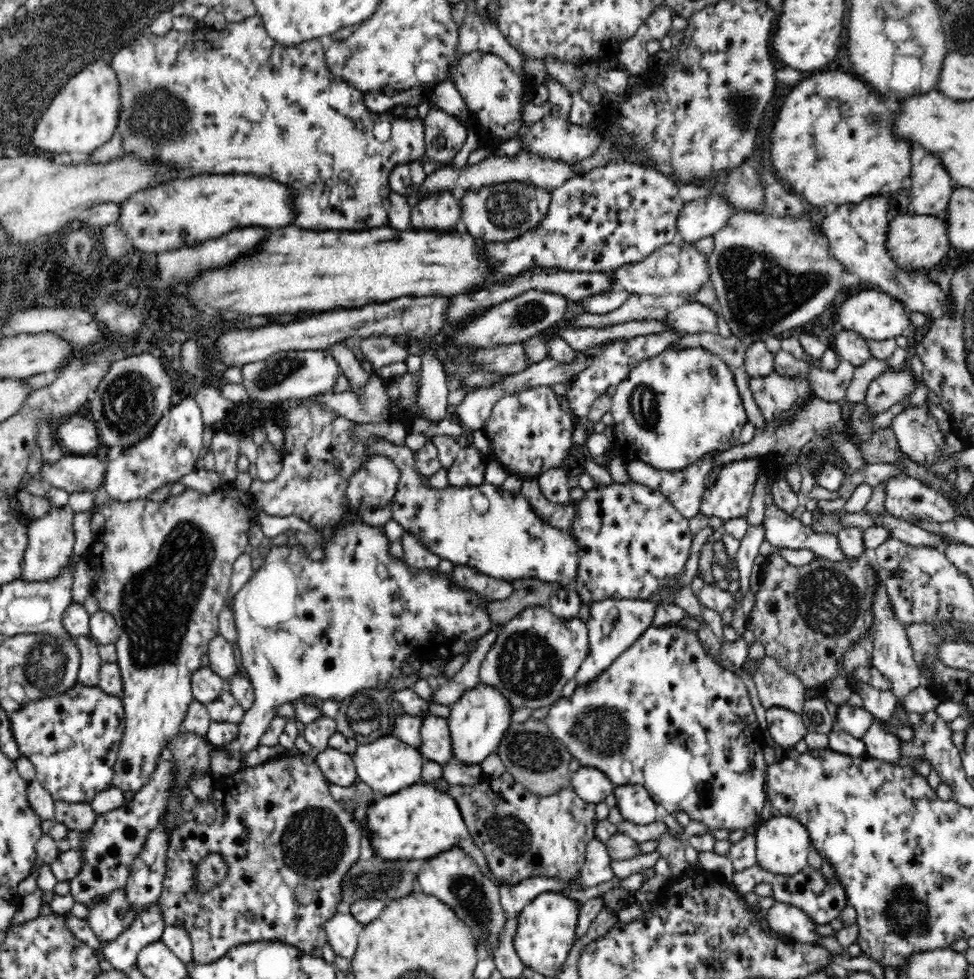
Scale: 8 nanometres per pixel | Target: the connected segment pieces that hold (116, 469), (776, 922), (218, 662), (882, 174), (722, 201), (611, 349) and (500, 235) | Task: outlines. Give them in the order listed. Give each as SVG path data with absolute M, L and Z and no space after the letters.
M194 398L175 399L145 439L124 447L117 458L103 459L102 478L106 492L118 501L146 498L149 492L165 482L179 482L182 475L197 470L193 466L202 450L204 424L200 405Z
M775 902L765 913L769 927L795 942L815 944L819 937L812 932L816 923L799 908Z
M218 634L210 639L206 655L210 659L209 667L224 679L224 686L228 688L229 676L233 672L239 671L238 667L240 667L235 644L228 642L223 635Z
M822 72L812 78L800 80L784 98L780 112L776 114L772 132L768 134L768 154L776 170L776 176L784 180L794 194L804 196L814 206L842 206L846 202L856 204L872 194L890 194L902 188L902 178L910 174L910 148L904 142L894 142L892 132L888 132L886 114L890 114L890 124L894 110L900 108L897 97L884 97L884 102L876 98L874 91L866 83L842 72Z
M712 196L685 202L677 214L675 227L677 228L677 240L686 243L696 243L700 238L712 237L728 223L727 209L730 206L725 196Z
M650 334L637 336L626 341L614 341L602 348L593 358L592 362L588 364L583 371L576 374L577 382L574 384L572 390L566 392L567 398L571 404L571 413L575 419L586 418L588 412L590 412L590 407L598 396L602 396L608 388L617 386L620 382L623 382L628 374L632 372L632 368L634 368L636 364L640 364L642 360L650 360L650 358L658 356L660 352L664 351L668 345L678 337L680 337L680 334Z
M529 183L496 184L494 187L465 192L460 204L461 228L480 244L512 241L534 230L540 220L548 216L550 204L552 193Z

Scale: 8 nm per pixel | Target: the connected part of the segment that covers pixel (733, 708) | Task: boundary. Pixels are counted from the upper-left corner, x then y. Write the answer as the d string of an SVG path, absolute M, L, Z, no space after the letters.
M668 622L663 626L649 627L638 639L635 644L622 652L614 660L614 663L605 668L594 680L577 685L568 697L560 695L549 706L546 717L543 719L546 729L550 731L550 735L559 744L567 749L569 757L576 760L580 767L593 768L603 772L615 786L626 784L643 786L658 806L662 806L671 814L686 812L690 820L704 824L708 834L712 835L712 832L716 832L716 830L729 830L729 832L736 832L736 830L753 831L757 826L758 816L767 801L765 782L768 765L766 765L762 753L767 743L764 737L765 734L761 731L755 713L752 711L750 696L744 682L738 675L732 673L729 666L716 664L714 656L710 656L710 652L706 652L706 648L704 648L700 640L700 632L690 630L682 622Z

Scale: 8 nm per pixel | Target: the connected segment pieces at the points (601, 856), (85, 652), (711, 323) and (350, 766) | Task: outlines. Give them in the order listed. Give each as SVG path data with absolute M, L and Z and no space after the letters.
M593 838L587 844L585 855L585 864L579 880L579 890L588 890L588 888L594 888L602 882L612 880L614 876L611 866L612 860L603 843Z
M84 634L75 637L75 641L81 653L78 680L86 687L97 687L100 668L104 664L100 658L99 644L92 637Z
M699 301L686 303L673 310L669 321L664 321L676 330L688 334L718 332L718 313L711 305Z
M326 748L314 755L329 784L346 788L357 781L357 770L351 755L332 748Z

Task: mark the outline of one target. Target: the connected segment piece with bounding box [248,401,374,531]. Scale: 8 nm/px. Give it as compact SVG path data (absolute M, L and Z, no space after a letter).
M309 401L304 402L300 408L292 408L290 412L277 412L278 403L275 404L274 415L281 418L283 422L284 444L282 458L282 472L270 482L262 482L258 478L253 478L249 488L250 497L254 500L254 505L262 508L268 516L297 516L304 522L309 523L313 530L322 531L330 525L337 523L343 515L343 510L348 507L345 496L345 488L348 479L358 469L362 468L365 460L371 457L370 452L365 452L365 446L374 438L367 442L354 442L349 437L349 426L352 420L346 420L341 416L336 416L328 409L319 408L317 402L312 402L312 406L307 406Z

